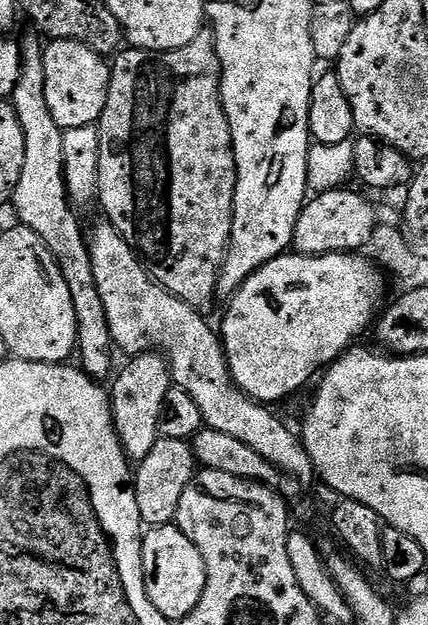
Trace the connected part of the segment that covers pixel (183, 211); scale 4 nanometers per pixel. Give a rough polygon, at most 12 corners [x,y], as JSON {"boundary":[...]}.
{"boundary":[[215,34],[124,48],[98,204],[152,281],[217,301],[237,167]]}

